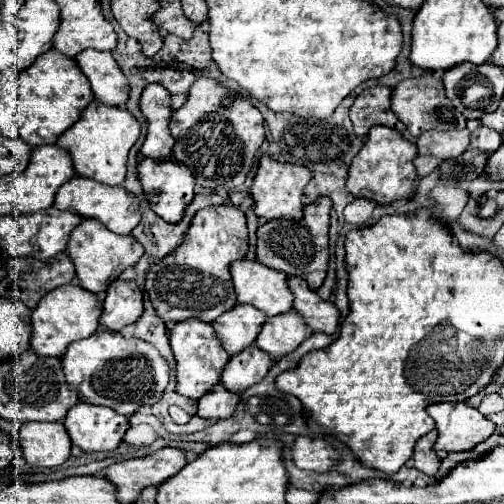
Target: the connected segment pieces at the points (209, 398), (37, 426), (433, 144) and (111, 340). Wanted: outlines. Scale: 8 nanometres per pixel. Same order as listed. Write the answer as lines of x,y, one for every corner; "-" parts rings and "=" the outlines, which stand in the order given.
217,383
213,391
209,391
205,397
199,399
199,415
211,421
227,419
233,415
237,403
239,403
239,393
227,391
221,383
=
61,421
57,423
23,423
21,447
29,465
59,467
69,459
71,439
=
449,129
449,131
425,131
417,139
419,155
435,155
441,161
459,157
469,147
467,129
=
97,331
87,339
71,343
61,359
69,387
91,405
107,405
123,415
133,415
141,405
153,405
163,397
169,381
169,363
147,341
123,337
115,331

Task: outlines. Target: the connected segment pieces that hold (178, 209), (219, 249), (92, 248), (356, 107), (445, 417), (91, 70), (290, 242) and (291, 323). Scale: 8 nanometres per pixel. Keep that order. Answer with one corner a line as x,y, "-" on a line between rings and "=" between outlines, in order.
143,159
137,169
139,169
139,179
143,183
143,191
149,199
149,203
151,203
151,209
161,219
165,219
167,223
179,223
185,215
187,205
195,197
195,193
193,193
193,187
195,187
193,173
185,165
175,163
171,159
=
219,205
201,209
193,217
185,243
165,259
153,263
147,273
145,291
153,307
157,307
157,315
161,315
165,323
179,323
191,317
213,323
221,313
233,309
237,305
237,295
229,267
233,261
245,259
247,249
247,221
239,207
=
83,219
81,225
73,231
71,239
69,239
69,247
67,253
71,255
73,263
75,263
75,271
77,271
77,279
79,283
99,295
101,299
105,297
107,287
127,269
133,267
141,257
143,257
143,245
133,237
133,235
117,235
113,231
109,231
103,223
99,223
97,219
=
385,85
367,87
351,105
353,131
359,137
365,137
373,125
385,125
397,131
405,131
405,125
391,111
391,89
=
435,403
427,407
437,423
439,439
433,449
443,457
477,447
495,431
495,423
467,403
=
85,49
75,57
75,61
89,79
97,101
113,107
123,107
127,103
129,99
127,77
123,75
123,71
119,69
117,61
109,51
=
321,197
317,203
305,207
301,221
267,221
257,229
257,261
283,271
287,275
299,275
309,283
309,289
317,291
327,275
329,263
329,213
331,199
=
287,311
267,319
255,345
275,357
283,357
295,351
305,339
307,339
307,327
303,317
297,311

